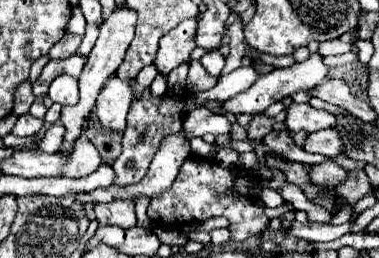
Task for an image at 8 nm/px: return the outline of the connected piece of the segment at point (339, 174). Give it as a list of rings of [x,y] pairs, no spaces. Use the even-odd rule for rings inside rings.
[[[323,162],[323,164],[313,164],[313,170],[309,176],[311,176],[313,184],[335,188],[343,180],[347,180],[347,170],[335,162]]]

